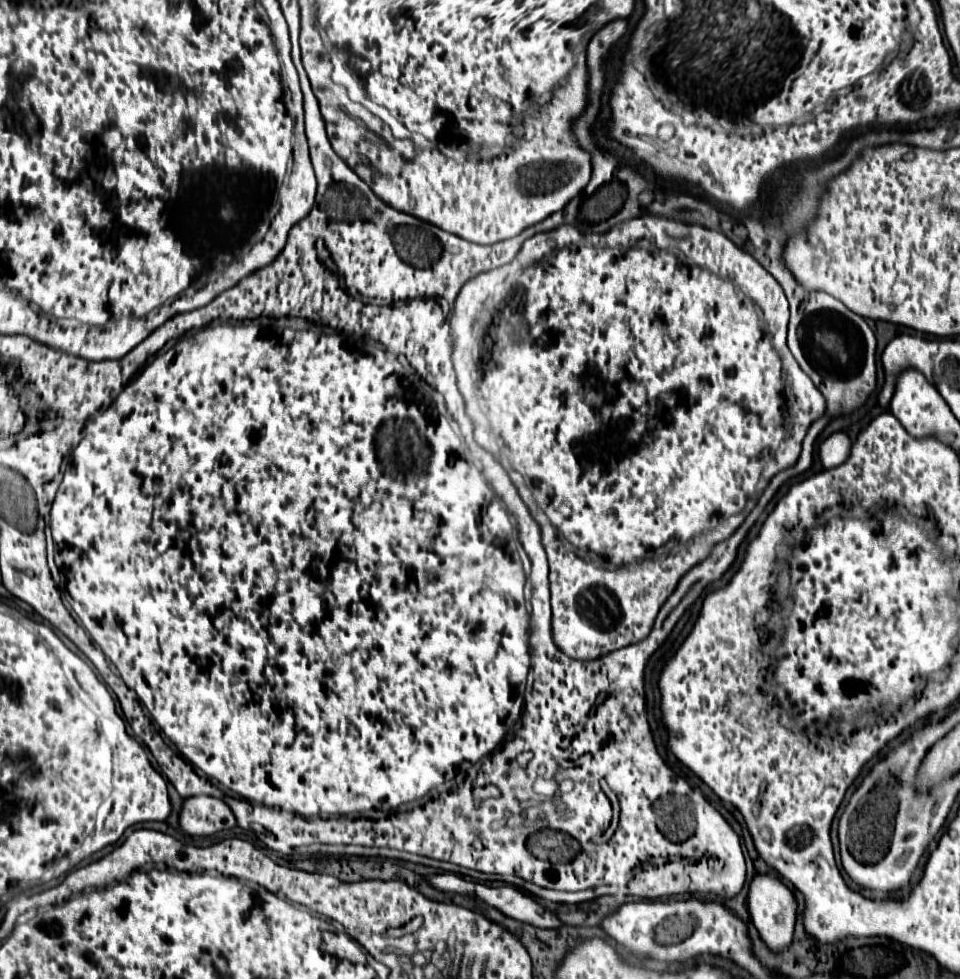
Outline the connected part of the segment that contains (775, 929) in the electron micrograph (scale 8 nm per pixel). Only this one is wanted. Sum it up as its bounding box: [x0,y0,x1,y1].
[748,873,796,951]

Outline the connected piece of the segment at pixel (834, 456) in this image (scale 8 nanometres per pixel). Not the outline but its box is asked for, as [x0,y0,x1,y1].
[820,433,852,469]

